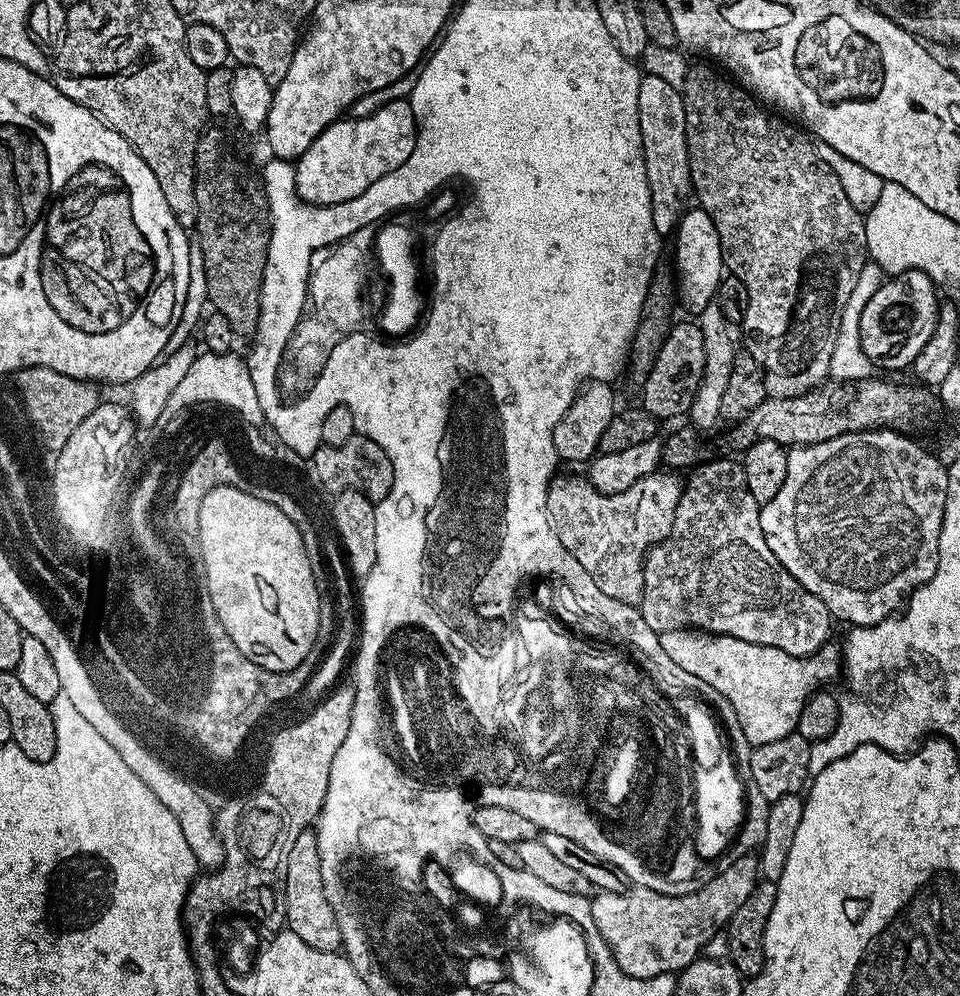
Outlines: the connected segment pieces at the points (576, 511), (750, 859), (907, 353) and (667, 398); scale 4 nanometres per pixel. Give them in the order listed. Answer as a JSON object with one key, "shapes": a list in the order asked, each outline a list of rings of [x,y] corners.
{"shapes":[[[[561,474],[553,475],[552,481],[548,484],[548,493],[546,494],[546,510],[548,511],[548,520],[552,523],[552,529],[558,534],[558,538],[562,542],[564,548],[570,550],[574,554],[576,561],[586,569],[586,574],[590,574],[590,578],[594,578],[594,582],[598,582],[598,590],[602,590],[602,594],[610,594],[610,598],[618,598],[618,602],[639,605],[641,598],[644,596],[644,558],[648,555],[648,551],[652,549],[653,544],[661,544],[662,541],[672,533],[674,518],[676,517],[680,493],[682,491],[681,477],[676,477],[679,476],[676,474],[664,474],[668,476],[653,474],[642,478],[638,482],[634,482],[634,486],[630,486],[628,490],[622,490],[618,494],[610,494],[607,496],[597,490],[583,475],[560,475]]],[[[747,854],[719,872],[704,888],[681,897],[635,886],[624,893],[597,891],[591,897],[594,926],[598,926],[598,934],[602,934],[626,975],[645,980],[667,972],[678,974],[705,951],[716,931],[721,931],[734,910],[750,898],[760,879],[757,857]]],[[[918,270],[902,272],[898,276],[885,279],[874,294],[874,298],[870,298],[870,302],[866,302],[866,310],[862,310],[862,318],[860,319],[862,350],[873,366],[877,369],[911,369],[914,358],[918,358],[922,346],[926,346],[926,342],[930,342],[930,334],[934,334],[936,318],[940,315],[940,304],[938,299],[936,300],[936,295],[938,295],[938,289],[933,284],[932,279]]],[[[692,318],[677,319],[673,323],[668,336],[656,355],[654,366],[642,385],[644,400],[642,406],[657,421],[672,420],[675,416],[683,417],[694,402],[694,394],[698,394],[698,386],[702,382],[706,352],[702,342],[702,330],[699,323]]]]}

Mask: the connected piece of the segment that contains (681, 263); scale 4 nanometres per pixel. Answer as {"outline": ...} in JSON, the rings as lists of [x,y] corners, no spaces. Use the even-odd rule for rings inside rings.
{"outline":[[[692,206],[685,211],[676,226],[674,241],[676,240],[676,264],[674,263],[674,279],[679,307],[685,308],[685,313],[699,314],[706,310],[716,299],[716,291],[720,280],[726,274],[724,259],[722,258],[722,242],[718,238],[718,230],[704,209]]]}

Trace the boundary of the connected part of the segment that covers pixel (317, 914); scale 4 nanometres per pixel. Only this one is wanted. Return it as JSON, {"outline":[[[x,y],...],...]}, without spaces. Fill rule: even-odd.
{"outline":[[[309,830],[294,838],[294,846],[290,849],[290,862],[286,862],[286,906],[287,931],[298,934],[306,946],[323,952],[340,952],[342,934],[338,930],[338,918],[334,918],[334,910],[330,910],[330,902],[326,902],[326,890],[322,888],[322,866],[318,862],[318,842],[315,831]]]}

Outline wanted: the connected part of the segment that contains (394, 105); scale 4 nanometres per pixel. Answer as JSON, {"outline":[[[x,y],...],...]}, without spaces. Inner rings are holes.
{"outline":[[[407,99],[390,102],[382,110],[370,114],[366,118],[341,118],[335,120],[330,127],[314,142],[310,142],[310,150],[302,154],[300,159],[295,161],[296,166],[296,192],[307,204],[341,204],[358,198],[378,178],[390,174],[390,170],[398,170],[406,158],[410,158],[410,150],[414,150],[416,141],[416,119],[411,103]]]}

